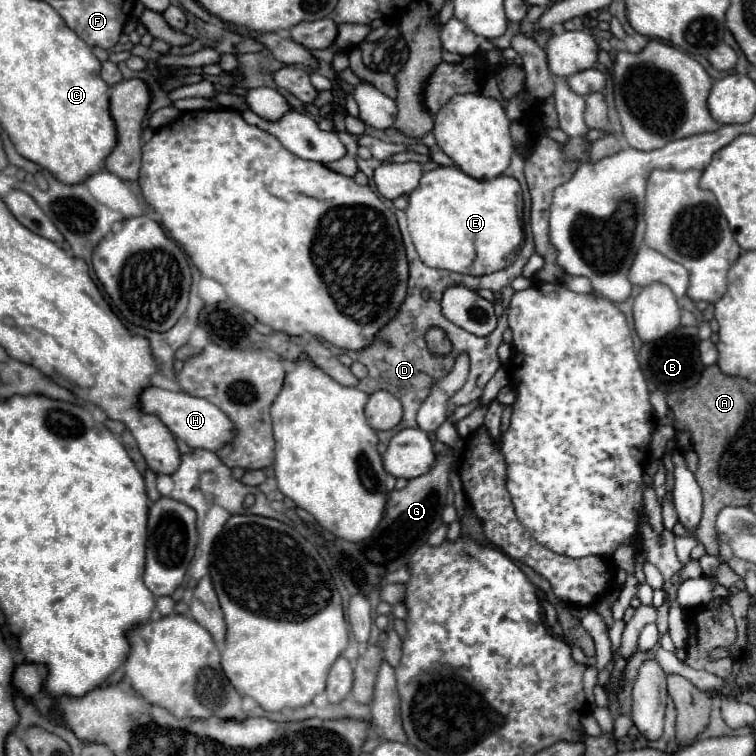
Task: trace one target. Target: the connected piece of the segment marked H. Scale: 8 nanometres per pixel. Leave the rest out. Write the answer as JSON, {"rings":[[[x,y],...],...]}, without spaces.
{"rings":[[[147,387],[141,393],[141,409],[145,413],[155,413],[159,419],[171,429],[171,433],[185,441],[193,449],[207,449],[207,451],[219,451],[223,445],[231,443],[235,439],[235,425],[233,421],[211,401],[193,397],[189,393],[173,393],[159,387]]]}

